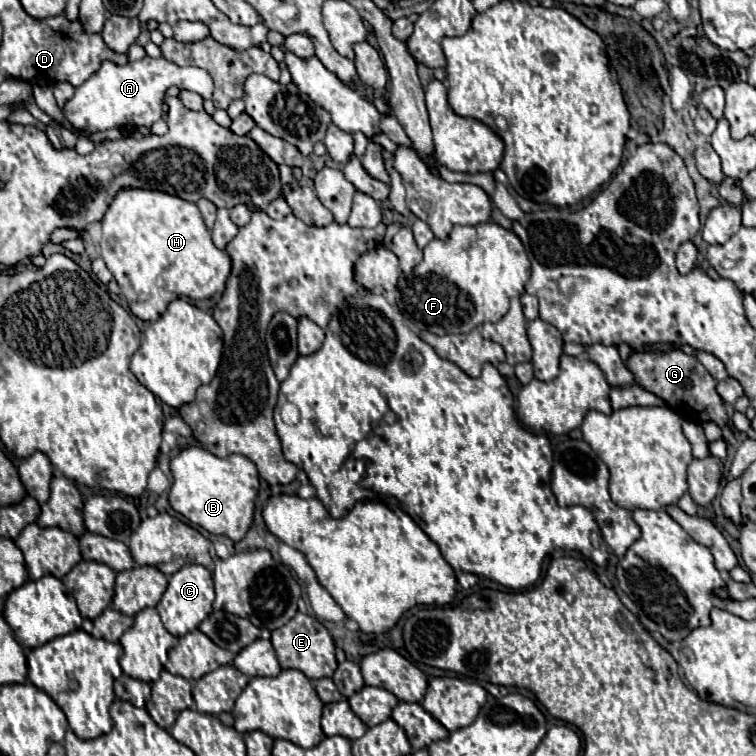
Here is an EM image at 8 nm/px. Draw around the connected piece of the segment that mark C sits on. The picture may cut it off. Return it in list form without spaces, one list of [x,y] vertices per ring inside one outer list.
[[[186,564],[178,572],[174,572],[168,580],[168,588],[162,594],[156,610],[164,622],[164,628],[174,636],[184,636],[198,628],[198,624],[212,612],[214,602],[214,586],[212,572],[200,564]]]

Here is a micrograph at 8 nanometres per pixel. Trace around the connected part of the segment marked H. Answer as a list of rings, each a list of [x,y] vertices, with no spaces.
[[[120,190],[112,200],[104,220],[102,220],[102,258],[112,272],[114,280],[120,284],[124,298],[128,300],[130,312],[144,322],[156,322],[168,308],[172,300],[190,298],[192,302],[210,300],[224,294],[226,280],[232,272],[232,260],[226,250],[212,244],[210,232],[200,216],[194,202],[186,202],[178,196],[152,190]]]

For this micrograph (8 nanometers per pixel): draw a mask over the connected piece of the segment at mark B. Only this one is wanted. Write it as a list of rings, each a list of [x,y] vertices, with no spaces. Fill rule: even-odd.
[[[186,448],[172,462],[170,472],[174,476],[170,488],[170,506],[188,518],[192,524],[202,526],[210,534],[226,536],[232,542],[240,542],[252,526],[256,496],[260,490],[258,470],[242,454],[216,458],[204,448]]]

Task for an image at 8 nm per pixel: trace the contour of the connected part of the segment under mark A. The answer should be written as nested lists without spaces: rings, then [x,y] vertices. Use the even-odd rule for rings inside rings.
[[[142,58],[138,62],[128,62],[116,66],[104,62],[100,70],[76,88],[68,104],[62,106],[62,114],[74,128],[88,128],[92,132],[124,128],[128,126],[152,126],[162,118],[162,100],[168,88],[186,88],[198,92],[202,98],[212,96],[212,78],[208,72],[196,66],[178,66],[164,58]]]

